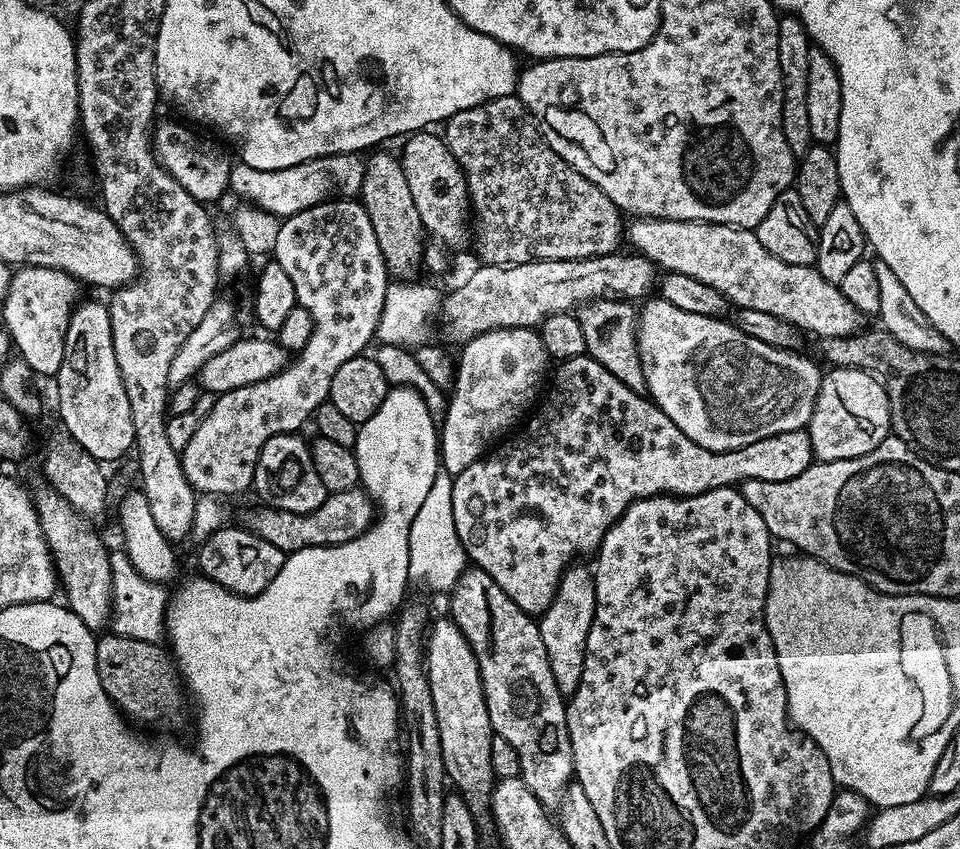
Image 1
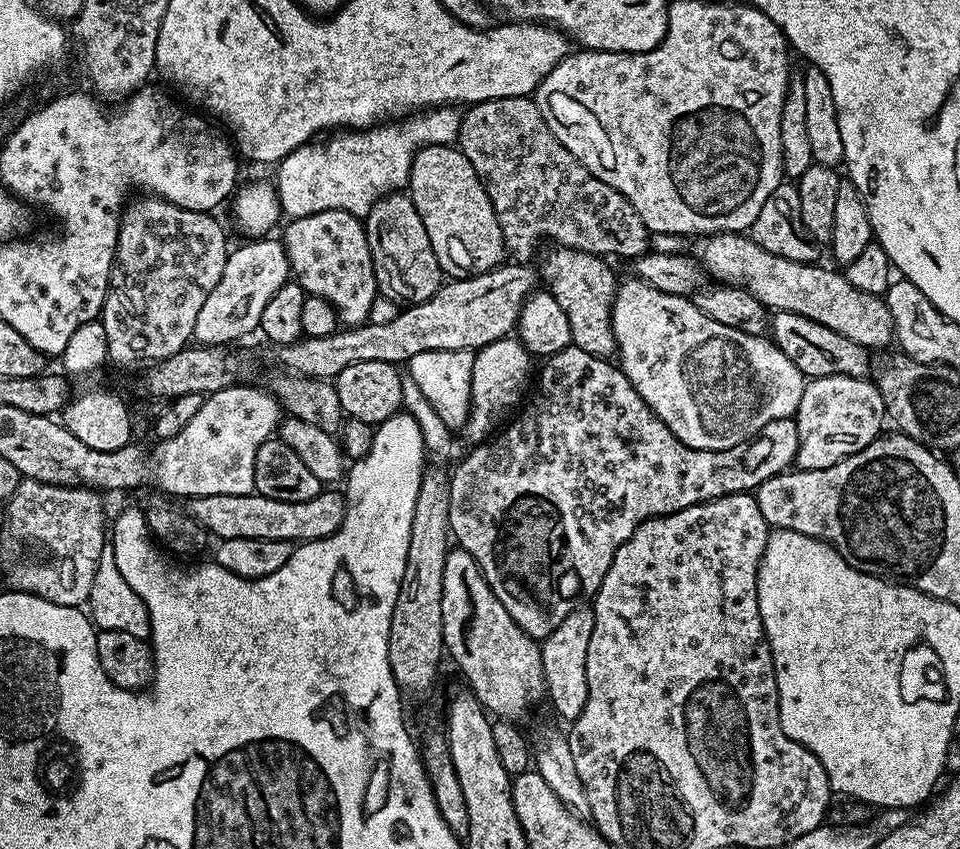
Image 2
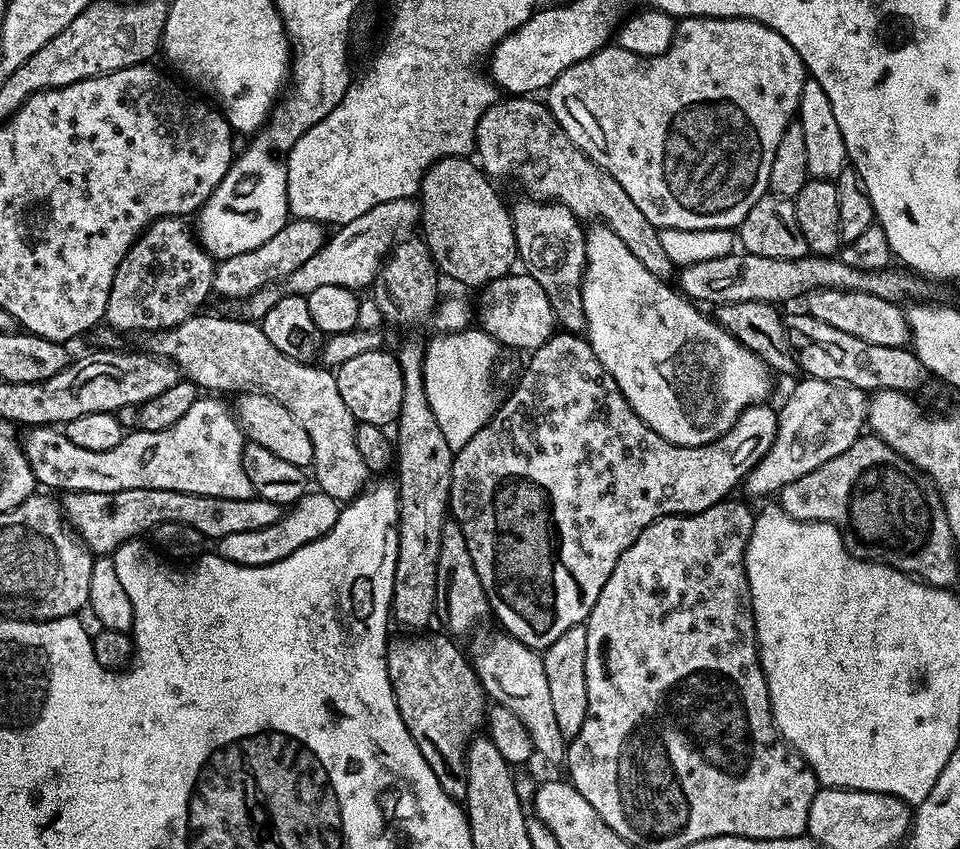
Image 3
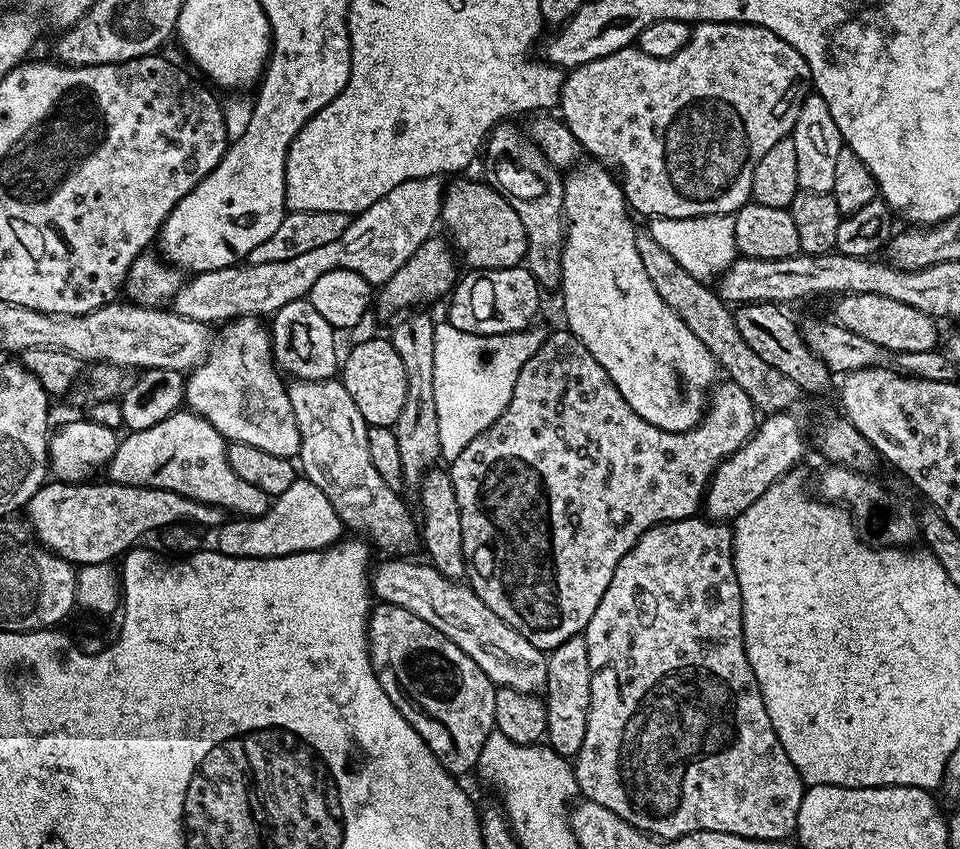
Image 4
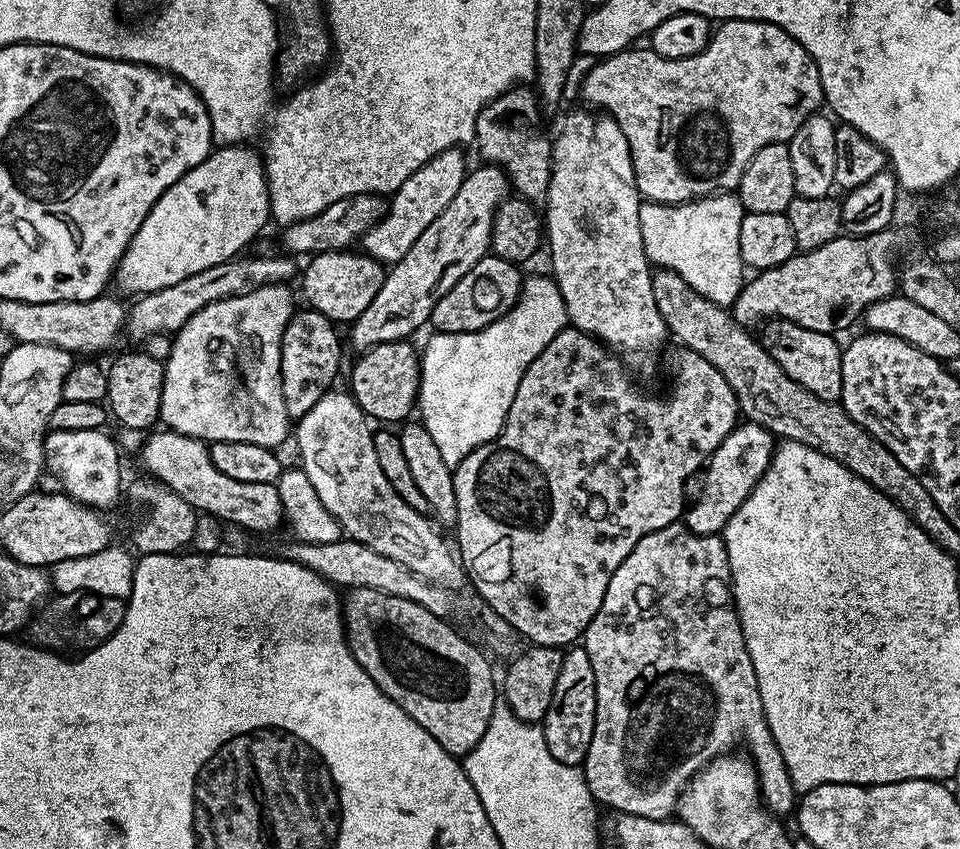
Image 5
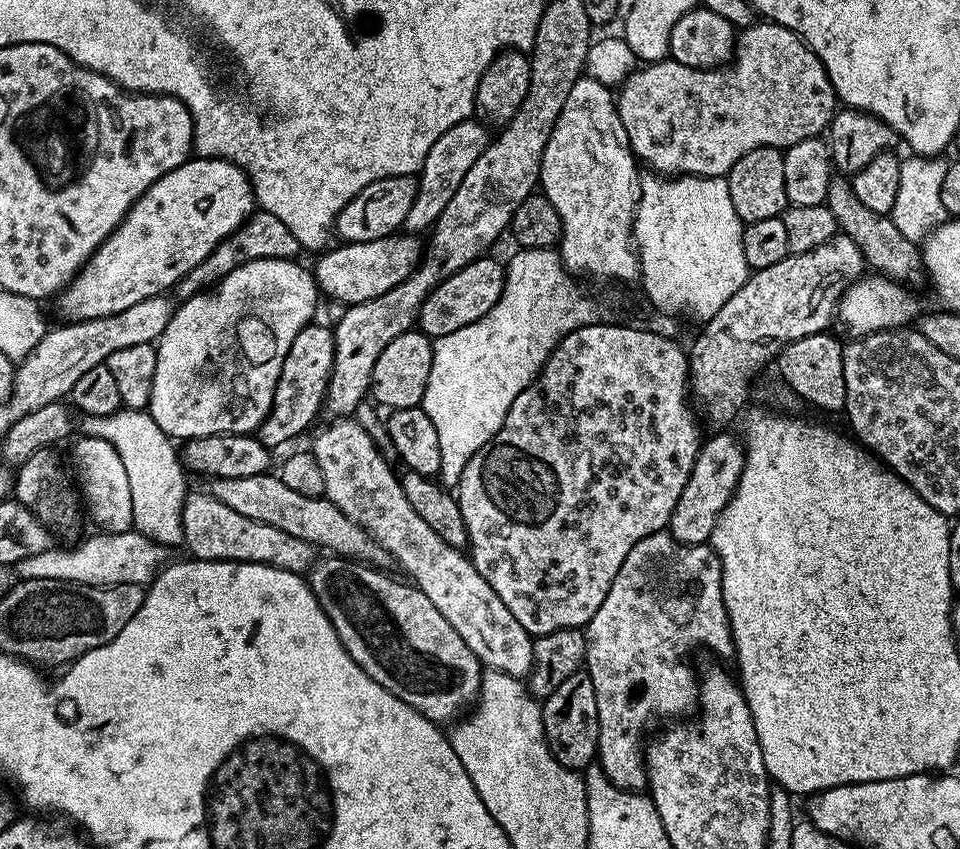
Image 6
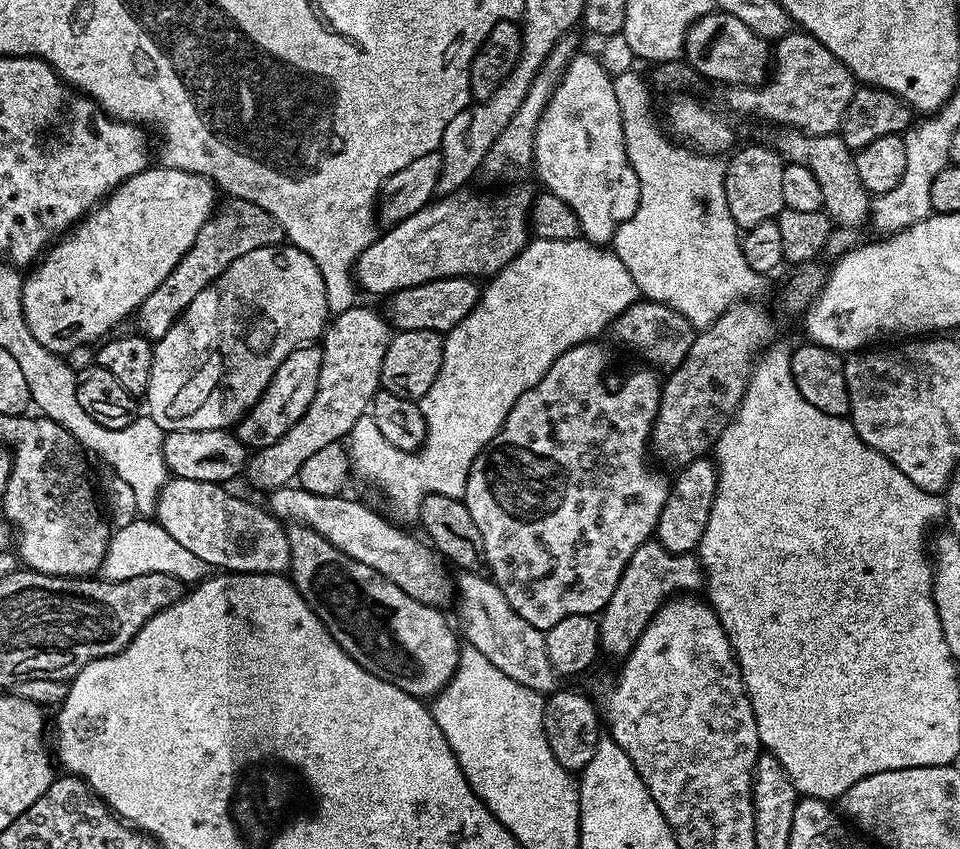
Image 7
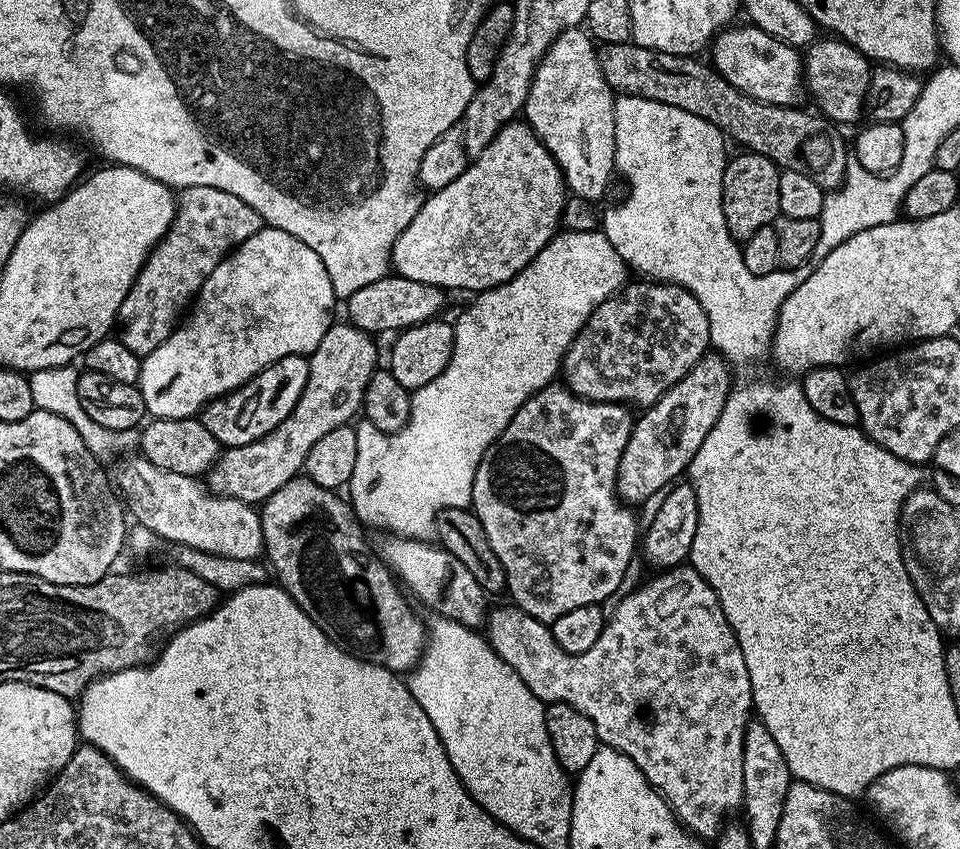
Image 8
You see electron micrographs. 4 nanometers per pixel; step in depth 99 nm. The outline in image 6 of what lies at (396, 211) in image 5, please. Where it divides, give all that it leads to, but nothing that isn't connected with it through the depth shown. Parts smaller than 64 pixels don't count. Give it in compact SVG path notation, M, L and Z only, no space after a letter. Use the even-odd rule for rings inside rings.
M469 118L450 126L434 146L430 146L430 154L426 154L424 165L420 168L416 181L416 193L414 194L414 204L410 206L410 214L406 214L404 228L409 233L420 234L420 231L431 229L436 223L436 219L446 210L446 202L454 198L454 190L462 183L462 178L466 178L470 166L478 162L482 150L486 150L490 132L485 125L475 118Z

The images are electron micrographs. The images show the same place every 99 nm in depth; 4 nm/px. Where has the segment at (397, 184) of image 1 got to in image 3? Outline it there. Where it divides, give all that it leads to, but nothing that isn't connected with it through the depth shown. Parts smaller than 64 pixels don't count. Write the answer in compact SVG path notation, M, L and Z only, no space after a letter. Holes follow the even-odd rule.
M419 235L411 236L401 238L392 245L392 251L384 259L384 265L370 288L378 310L384 315L384 324L388 326L397 324L398 327L404 328L407 324L416 324L419 320L426 319L427 316L429 319L441 295L441 277L438 275L436 259L432 257L427 243Z

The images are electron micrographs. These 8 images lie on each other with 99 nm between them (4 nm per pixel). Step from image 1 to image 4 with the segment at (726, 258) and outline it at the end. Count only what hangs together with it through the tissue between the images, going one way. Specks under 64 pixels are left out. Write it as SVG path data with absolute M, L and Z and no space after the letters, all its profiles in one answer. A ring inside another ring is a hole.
M849 292L841 295L836 304L835 323L846 330L858 334L874 342L874 346L882 346L893 352L913 352L914 350L937 350L940 332L936 329L937 321L933 317L922 314L922 310L914 310L914 306L906 306L906 302L894 302L894 298L882 298L882 294L858 294Z

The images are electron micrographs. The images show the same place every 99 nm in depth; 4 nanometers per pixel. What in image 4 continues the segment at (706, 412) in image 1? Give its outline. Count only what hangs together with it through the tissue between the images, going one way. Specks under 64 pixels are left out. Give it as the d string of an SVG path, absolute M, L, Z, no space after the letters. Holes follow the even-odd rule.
M600 162L579 168L569 171L564 181L564 249L560 259L559 291L564 292L567 331L575 334L582 346L594 354L598 366L610 374L610 382L618 386L618 394L626 398L638 418L646 418L646 422L667 432L690 430L704 419L710 393L718 380L716 359L694 330L690 330L654 290L654 282L650 282L638 254L638 229L632 225L633 217L619 179L614 178L613 173L611 176L608 173L611 171Z

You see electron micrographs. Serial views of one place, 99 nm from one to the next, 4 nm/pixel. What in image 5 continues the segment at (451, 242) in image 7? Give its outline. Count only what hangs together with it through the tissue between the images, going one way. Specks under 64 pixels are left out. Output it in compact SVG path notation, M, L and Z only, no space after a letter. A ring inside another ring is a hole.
M357 250L339 252L320 252L307 261L308 269L304 272L304 296L308 299L309 309L321 312L326 319L333 322L351 322L357 320L374 302L374 294L382 290L386 275L385 265L372 256Z

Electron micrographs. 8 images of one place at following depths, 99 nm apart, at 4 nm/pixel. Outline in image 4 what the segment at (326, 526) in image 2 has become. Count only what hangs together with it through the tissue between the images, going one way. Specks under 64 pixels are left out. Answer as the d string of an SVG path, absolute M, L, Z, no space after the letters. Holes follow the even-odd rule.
M53 479L45 482L26 505L26 519L32 525L35 539L73 566L115 561L115 556L123 557L137 547L143 536L159 533L161 528L169 528L171 524L185 523L200 530L215 530L226 520L224 509L186 498L174 490L92 483L96 482L69 484Z

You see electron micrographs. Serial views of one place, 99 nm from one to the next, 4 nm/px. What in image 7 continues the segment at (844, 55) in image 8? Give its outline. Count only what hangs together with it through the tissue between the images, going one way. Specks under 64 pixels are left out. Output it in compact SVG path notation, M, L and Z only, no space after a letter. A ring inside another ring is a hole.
M793 30L775 41L774 55L770 65L770 75L763 84L754 88L737 87L728 96L728 104L736 112L744 116L753 116L756 120L765 120L768 126L781 128L797 128L799 132L821 136L822 134L836 134L840 131L840 123L850 106L850 98L854 98L858 81L852 72L818 38L803 30Z

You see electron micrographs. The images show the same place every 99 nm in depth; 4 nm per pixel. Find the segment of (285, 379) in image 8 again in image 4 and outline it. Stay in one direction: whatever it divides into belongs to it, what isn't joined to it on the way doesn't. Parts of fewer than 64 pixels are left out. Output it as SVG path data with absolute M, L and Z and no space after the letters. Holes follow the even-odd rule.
M307 298L286 302L286 306L271 313L271 320L272 359L281 373L289 372L289 377L298 380L331 380L337 375L337 329L332 328L330 322L326 322L326 318L318 314L318 310L314 310Z

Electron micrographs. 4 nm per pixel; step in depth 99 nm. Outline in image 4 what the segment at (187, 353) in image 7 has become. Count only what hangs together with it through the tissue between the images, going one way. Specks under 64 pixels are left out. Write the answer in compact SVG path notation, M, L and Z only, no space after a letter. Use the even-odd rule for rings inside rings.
M239 316L236 320L227 321L219 329L221 332L218 332L212 347L208 349L207 358L187 373L184 381L184 404L203 420L210 422L210 426L214 426L214 430L218 430L225 441L258 446L258 450L266 450L266 454L278 454L292 460L300 455L298 422L292 413L285 381L279 380L281 377L274 367L269 329L260 324L263 323L257 317Z

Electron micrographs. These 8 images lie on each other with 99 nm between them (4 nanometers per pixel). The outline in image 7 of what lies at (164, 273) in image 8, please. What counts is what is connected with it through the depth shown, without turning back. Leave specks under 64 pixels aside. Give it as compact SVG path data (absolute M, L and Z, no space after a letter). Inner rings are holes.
M233 199L232 204L221 203L210 219L198 230L198 238L194 238L194 246L186 250L186 254L174 266L174 270L141 302L134 313L134 321L139 335L147 336L155 342L161 340L170 330L170 326L202 294L206 286L210 286L224 273L242 254L250 254L250 250L258 250L262 246L274 246L285 239L284 227L273 216L266 214L262 206L254 206L254 202Z

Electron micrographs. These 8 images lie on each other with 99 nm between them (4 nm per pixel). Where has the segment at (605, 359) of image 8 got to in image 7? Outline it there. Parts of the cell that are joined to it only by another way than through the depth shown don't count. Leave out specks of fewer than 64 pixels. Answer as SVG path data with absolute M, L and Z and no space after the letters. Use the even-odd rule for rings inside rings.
M643 298L631 304L610 327L610 336L620 344L633 348L641 356L645 365L670 373L686 358L694 339L692 323L678 314L670 306Z

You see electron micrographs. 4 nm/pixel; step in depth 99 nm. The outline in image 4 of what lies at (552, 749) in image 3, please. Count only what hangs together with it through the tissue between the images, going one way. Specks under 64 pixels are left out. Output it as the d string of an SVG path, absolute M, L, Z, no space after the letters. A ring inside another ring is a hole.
M412 558L384 559L388 560L382 561L377 568L375 565L370 572L370 592L379 603L402 606L402 610L410 610L410 614L418 614L422 622L430 622L430 626L446 634L446 638L450 638L450 642L454 642L458 650L466 650L466 654L470 654L470 658L474 658L474 662L482 666L482 674L486 674L486 678L490 678L492 683L499 687L536 694L547 685L548 658L545 649L526 642L526 638L522 638L518 630L502 622L502 618L498 618L498 614L494 614L494 610L490 610L490 606L482 602L482 598L478 598L478 594L471 586L460 580L446 578L428 562L415 564L414 561L408 560Z

